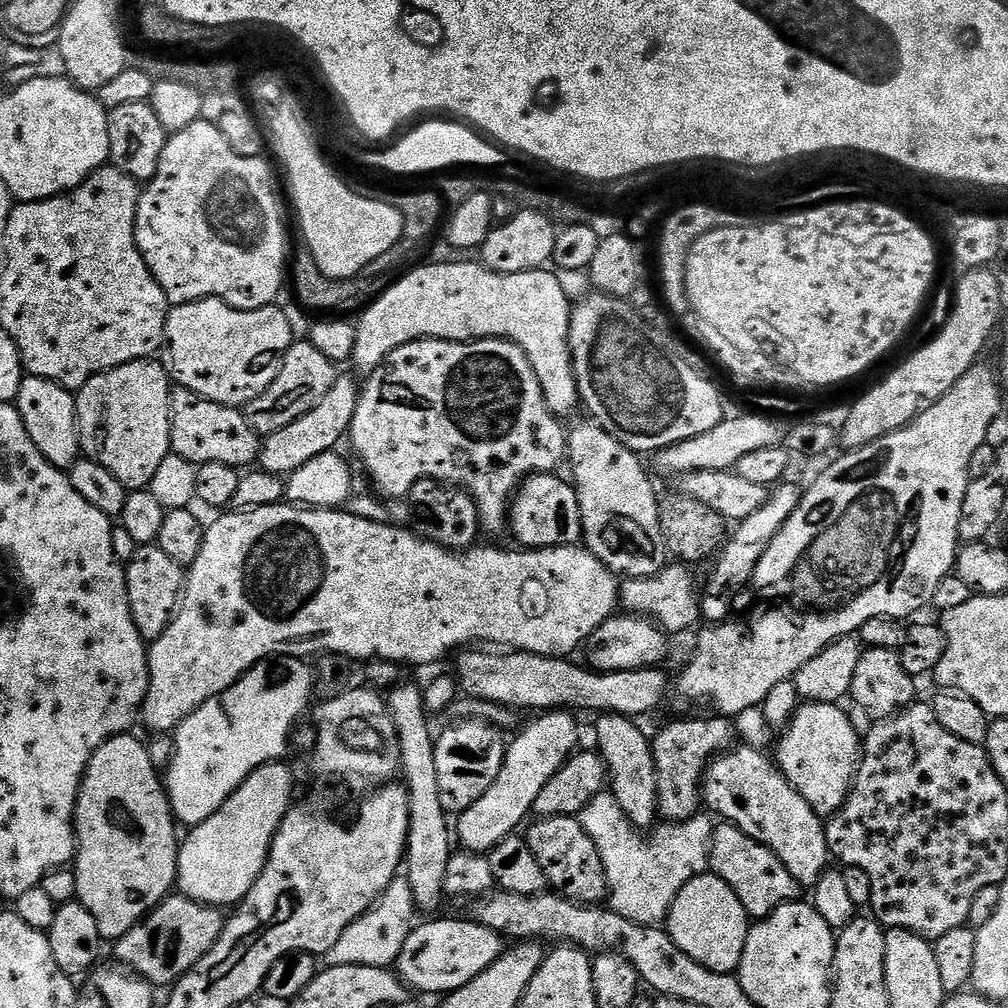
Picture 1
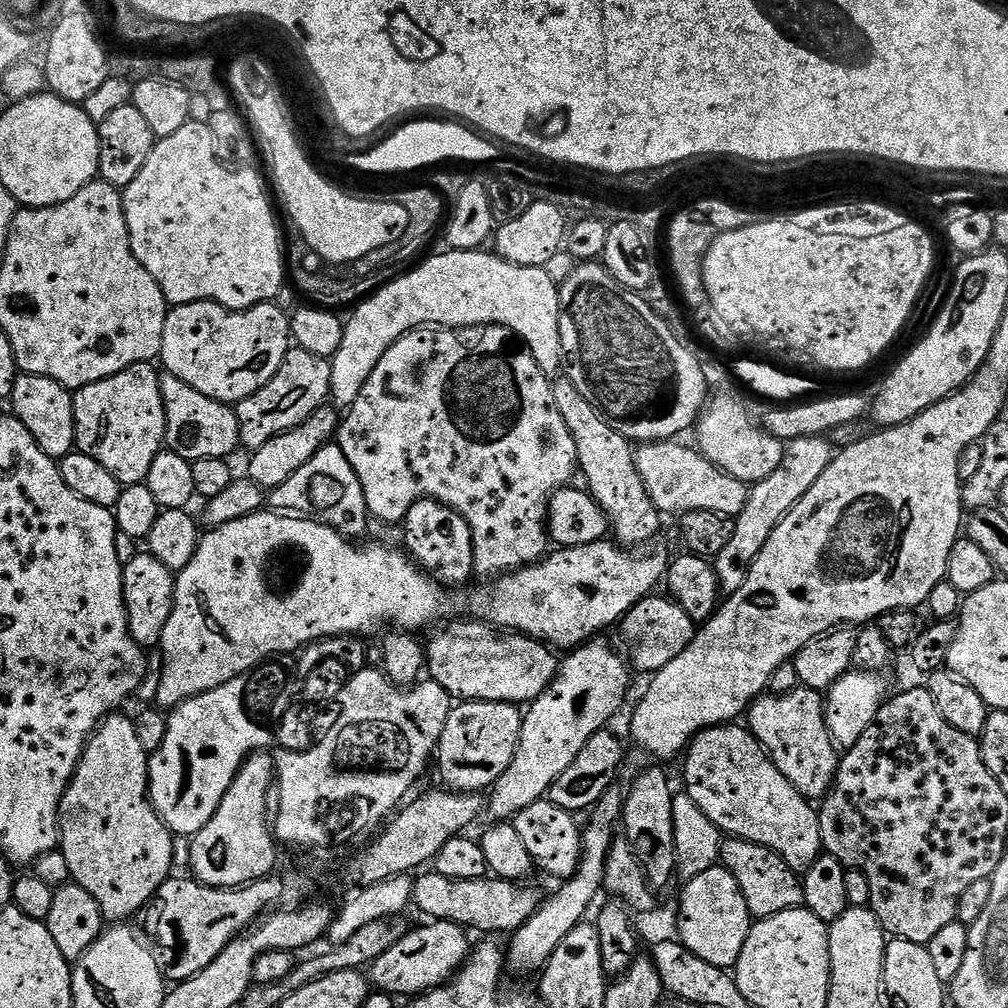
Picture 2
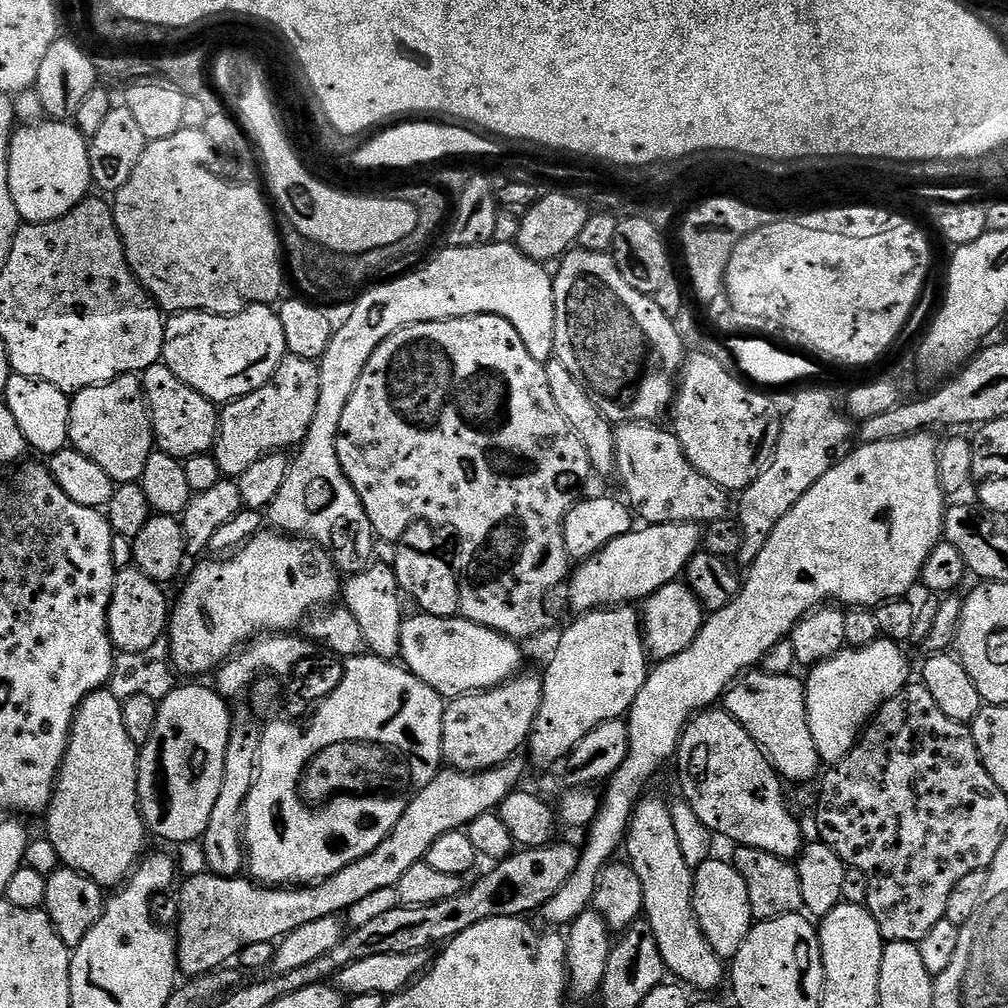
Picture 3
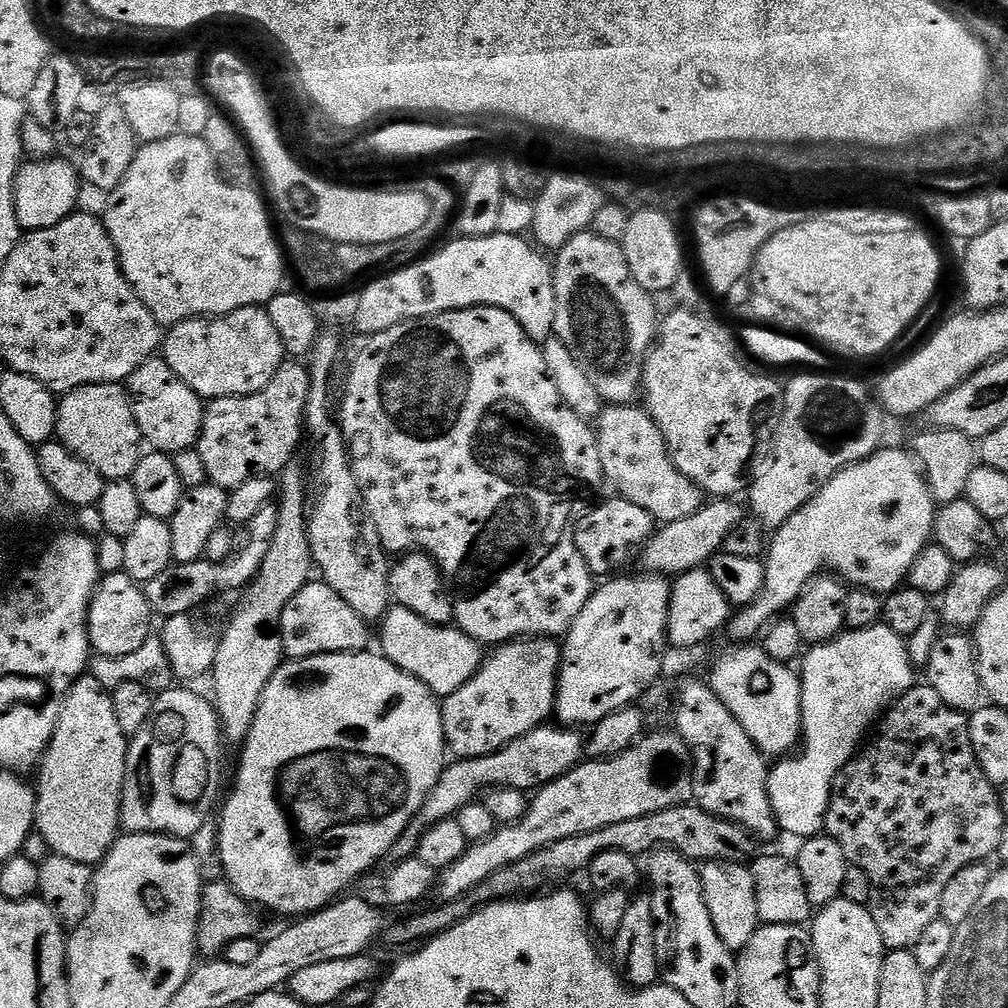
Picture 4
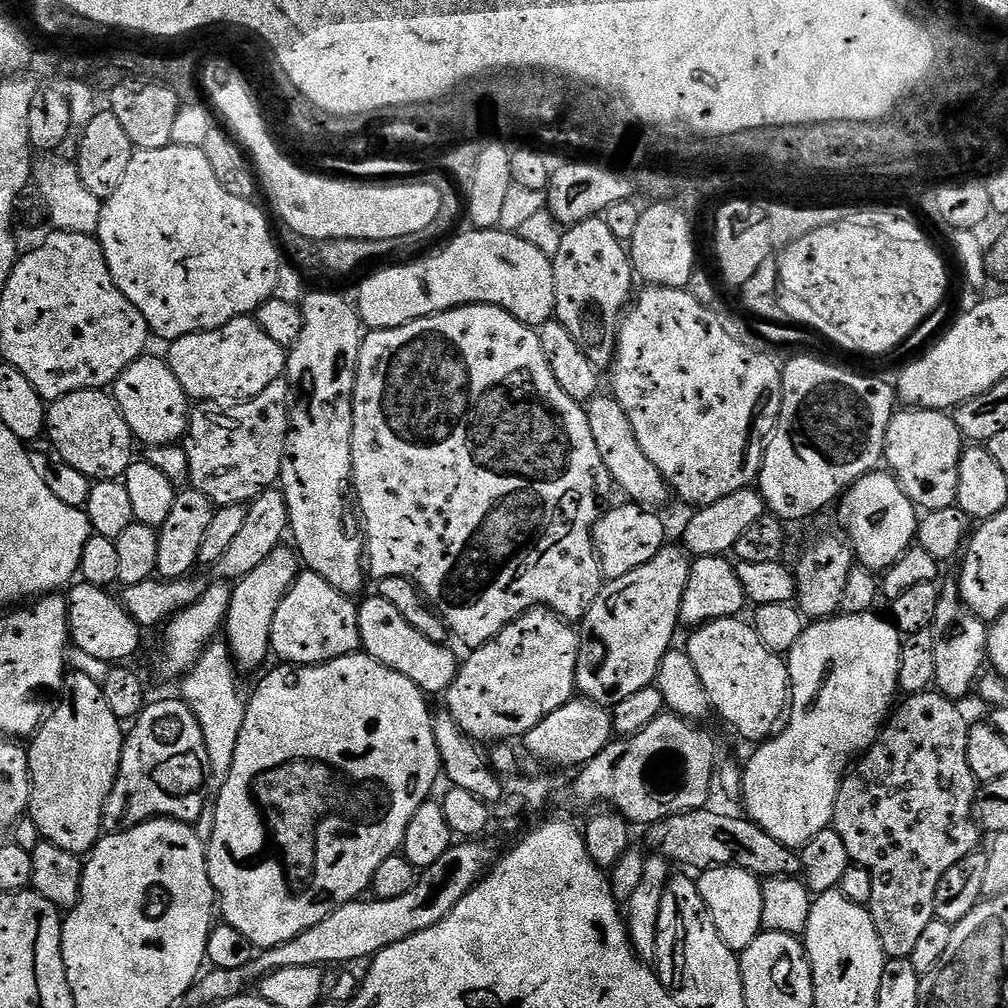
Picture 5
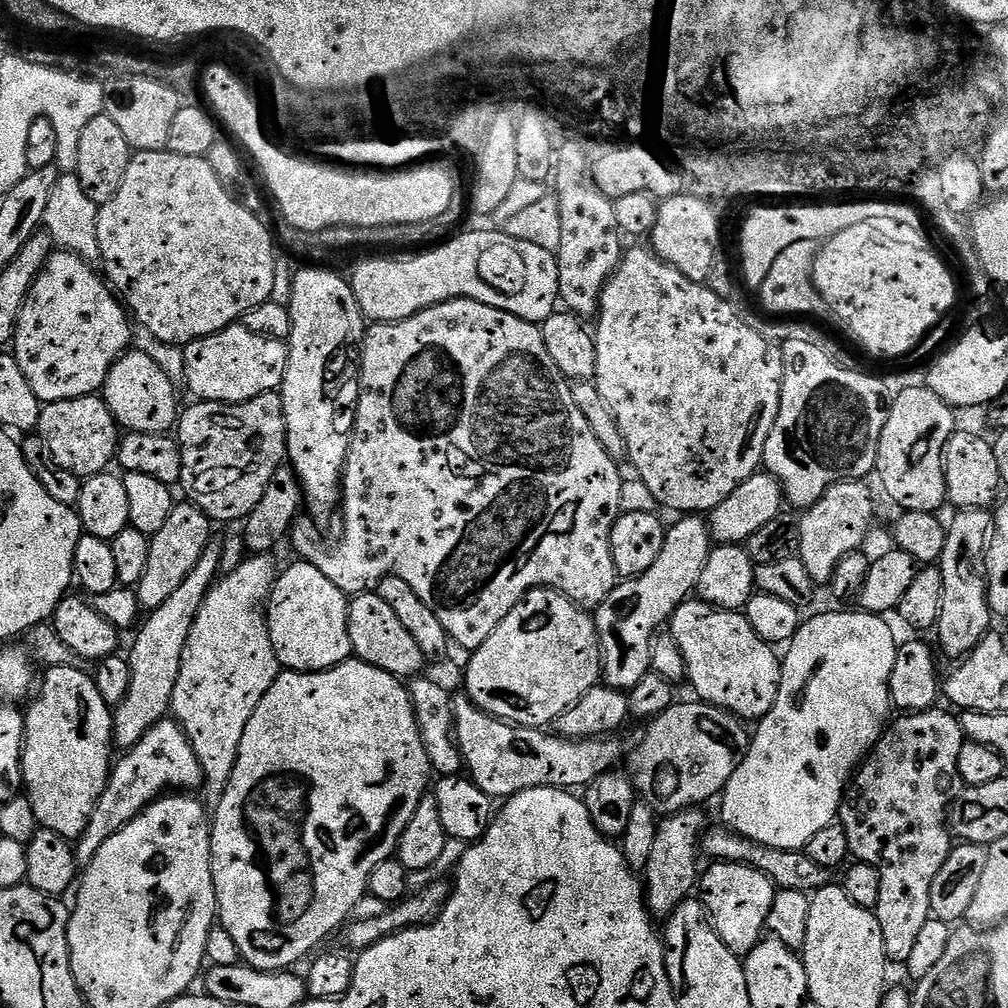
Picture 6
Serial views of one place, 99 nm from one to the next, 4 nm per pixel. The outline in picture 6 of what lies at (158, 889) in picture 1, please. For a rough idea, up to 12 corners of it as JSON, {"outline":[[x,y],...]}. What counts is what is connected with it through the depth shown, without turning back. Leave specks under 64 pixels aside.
{"outline":[[48,668],[24,712],[24,792],[73,842],[114,767],[113,709]]}

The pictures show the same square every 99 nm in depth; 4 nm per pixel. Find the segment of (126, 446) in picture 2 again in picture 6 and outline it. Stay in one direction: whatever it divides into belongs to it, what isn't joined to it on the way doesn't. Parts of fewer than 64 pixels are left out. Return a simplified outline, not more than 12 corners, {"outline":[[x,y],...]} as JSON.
{"outline":[[94,395],[44,404],[38,434],[54,462],[109,471],[122,432]]}

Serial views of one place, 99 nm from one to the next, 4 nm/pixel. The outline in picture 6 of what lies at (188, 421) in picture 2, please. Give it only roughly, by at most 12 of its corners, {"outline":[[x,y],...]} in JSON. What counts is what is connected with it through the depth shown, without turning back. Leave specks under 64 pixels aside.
{"outline":[[129,350],[102,399],[125,433],[168,434],[182,411],[154,358]]}

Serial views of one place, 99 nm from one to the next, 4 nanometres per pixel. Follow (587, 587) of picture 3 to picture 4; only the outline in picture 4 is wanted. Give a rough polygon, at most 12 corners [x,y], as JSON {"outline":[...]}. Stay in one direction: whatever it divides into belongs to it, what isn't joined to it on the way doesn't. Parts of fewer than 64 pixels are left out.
{"outline":[[713,499],[653,531],[638,560],[665,578],[705,567],[746,518]]}

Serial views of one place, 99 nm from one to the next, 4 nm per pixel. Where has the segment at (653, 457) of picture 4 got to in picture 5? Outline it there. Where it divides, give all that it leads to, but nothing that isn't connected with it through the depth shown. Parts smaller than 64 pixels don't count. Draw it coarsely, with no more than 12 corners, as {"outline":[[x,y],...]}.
{"outline":[[611,394],[587,401],[590,434],[627,499],[659,509],[668,483]]}

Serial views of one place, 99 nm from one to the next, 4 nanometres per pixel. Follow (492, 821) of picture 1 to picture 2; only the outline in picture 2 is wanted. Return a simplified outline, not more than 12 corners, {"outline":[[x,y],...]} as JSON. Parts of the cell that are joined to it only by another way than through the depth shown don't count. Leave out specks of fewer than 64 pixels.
{"outline":[[604,638],[571,649],[523,713],[486,812],[545,799],[633,676]]}

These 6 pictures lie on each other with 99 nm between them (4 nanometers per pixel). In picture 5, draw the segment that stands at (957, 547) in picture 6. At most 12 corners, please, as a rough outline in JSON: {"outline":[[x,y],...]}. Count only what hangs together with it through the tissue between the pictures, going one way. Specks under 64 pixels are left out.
{"outline":[[940,584],[935,691],[973,695],[988,658],[989,625]]}

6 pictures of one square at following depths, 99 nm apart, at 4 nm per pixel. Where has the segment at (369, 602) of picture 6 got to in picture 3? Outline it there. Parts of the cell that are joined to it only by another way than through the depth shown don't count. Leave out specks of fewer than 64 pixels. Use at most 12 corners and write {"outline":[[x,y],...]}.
{"outline":[[409,615],[400,655],[445,701],[513,679],[524,652],[454,616]]}

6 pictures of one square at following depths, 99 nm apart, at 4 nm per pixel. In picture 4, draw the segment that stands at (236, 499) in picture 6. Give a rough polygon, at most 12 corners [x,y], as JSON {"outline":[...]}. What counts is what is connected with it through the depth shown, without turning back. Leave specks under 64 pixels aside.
{"outline":[[310,374],[205,407],[195,449],[231,490],[293,463]]}

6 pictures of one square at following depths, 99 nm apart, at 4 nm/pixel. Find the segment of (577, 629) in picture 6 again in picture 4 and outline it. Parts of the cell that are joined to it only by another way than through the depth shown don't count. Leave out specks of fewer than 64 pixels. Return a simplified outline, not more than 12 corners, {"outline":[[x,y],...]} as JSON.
{"outline":[[509,640],[443,697],[447,751],[502,750],[556,706],[561,645]]}

